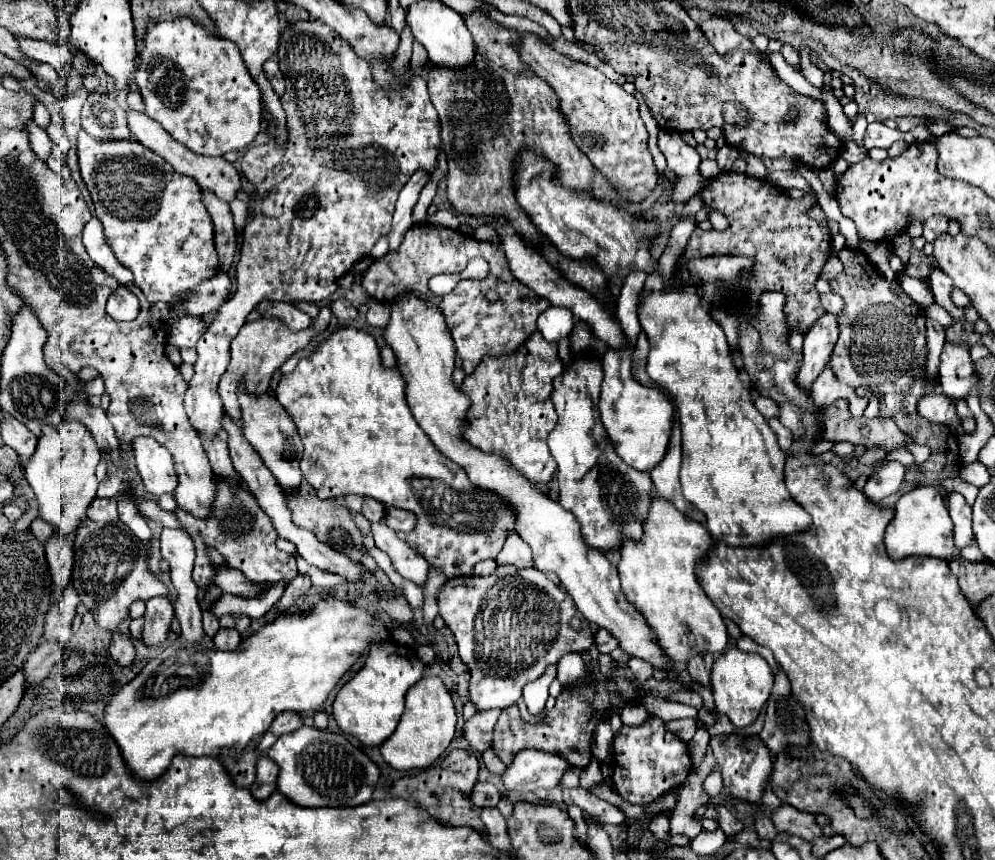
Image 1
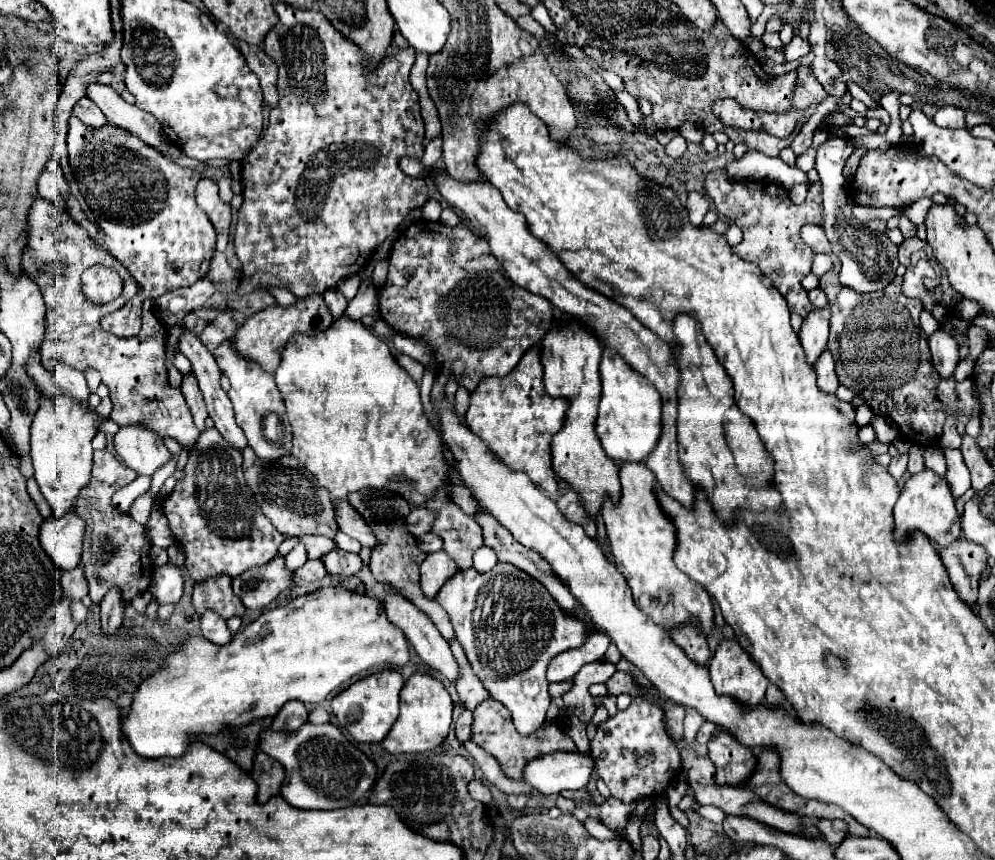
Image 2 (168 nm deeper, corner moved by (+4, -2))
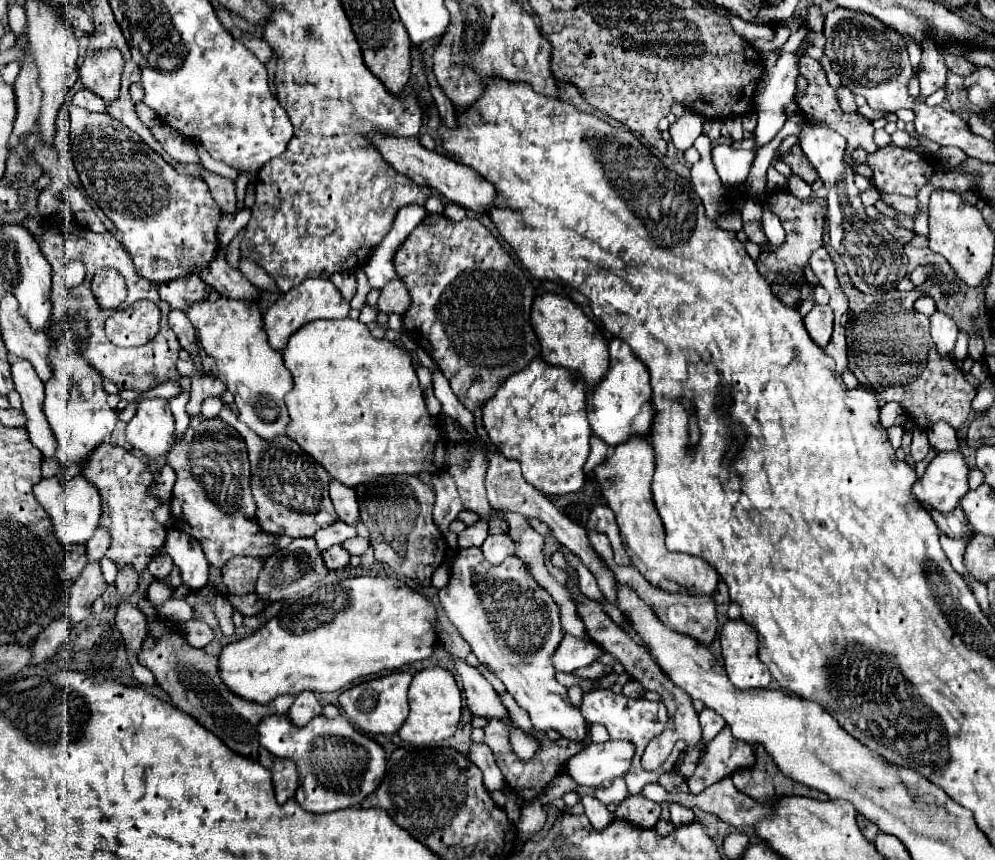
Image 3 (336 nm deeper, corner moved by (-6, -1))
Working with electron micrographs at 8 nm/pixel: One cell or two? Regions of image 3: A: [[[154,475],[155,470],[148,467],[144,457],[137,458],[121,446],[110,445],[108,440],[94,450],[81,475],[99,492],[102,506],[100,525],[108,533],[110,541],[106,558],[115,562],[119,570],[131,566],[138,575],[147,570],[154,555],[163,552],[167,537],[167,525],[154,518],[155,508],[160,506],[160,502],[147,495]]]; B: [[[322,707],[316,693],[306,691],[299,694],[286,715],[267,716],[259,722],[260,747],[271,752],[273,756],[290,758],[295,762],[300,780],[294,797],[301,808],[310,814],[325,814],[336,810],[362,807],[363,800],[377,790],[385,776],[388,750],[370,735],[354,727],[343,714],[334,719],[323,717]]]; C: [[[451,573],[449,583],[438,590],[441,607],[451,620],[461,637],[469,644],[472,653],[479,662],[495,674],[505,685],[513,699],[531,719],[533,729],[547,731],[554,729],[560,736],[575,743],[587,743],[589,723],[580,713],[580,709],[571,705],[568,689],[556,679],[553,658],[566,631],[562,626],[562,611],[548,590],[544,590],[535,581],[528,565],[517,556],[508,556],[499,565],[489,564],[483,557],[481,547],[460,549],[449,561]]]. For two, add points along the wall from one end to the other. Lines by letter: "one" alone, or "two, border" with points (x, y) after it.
A: one
B: two, border (286, 714), (297, 726), (304, 725), (316, 715), (321, 715)
C: one

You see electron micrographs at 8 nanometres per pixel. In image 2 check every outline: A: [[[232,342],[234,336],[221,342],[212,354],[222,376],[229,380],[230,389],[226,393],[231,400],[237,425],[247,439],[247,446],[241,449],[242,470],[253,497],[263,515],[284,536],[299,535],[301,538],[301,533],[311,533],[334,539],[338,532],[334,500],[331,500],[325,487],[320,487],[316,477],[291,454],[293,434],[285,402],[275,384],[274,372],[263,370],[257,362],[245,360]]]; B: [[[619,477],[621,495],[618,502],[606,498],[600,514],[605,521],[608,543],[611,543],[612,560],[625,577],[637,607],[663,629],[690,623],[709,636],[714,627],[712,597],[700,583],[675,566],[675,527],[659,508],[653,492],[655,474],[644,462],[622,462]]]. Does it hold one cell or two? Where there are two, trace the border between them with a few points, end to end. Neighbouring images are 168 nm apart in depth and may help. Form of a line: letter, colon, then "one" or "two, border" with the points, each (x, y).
A: two, border (247, 446), (260, 458), (270, 459), (280, 457), (283, 454), (290, 454)
B: one

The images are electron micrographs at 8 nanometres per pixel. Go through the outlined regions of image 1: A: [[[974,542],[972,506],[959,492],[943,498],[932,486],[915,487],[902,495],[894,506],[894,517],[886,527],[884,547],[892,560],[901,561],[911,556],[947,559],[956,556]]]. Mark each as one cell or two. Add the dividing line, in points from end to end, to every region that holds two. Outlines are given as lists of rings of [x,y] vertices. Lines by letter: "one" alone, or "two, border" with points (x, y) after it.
A: two, border (946, 498), (945, 504), (952, 523), (952, 543), (957, 552)

